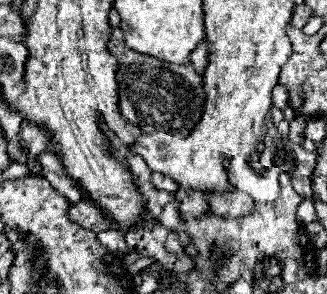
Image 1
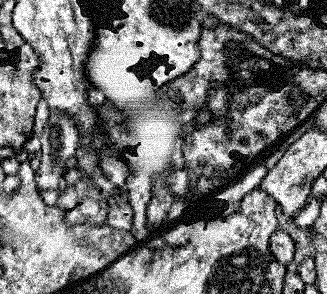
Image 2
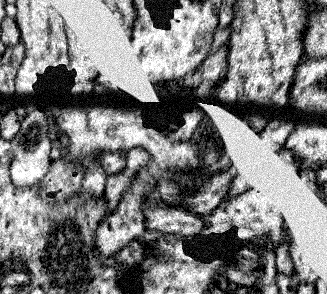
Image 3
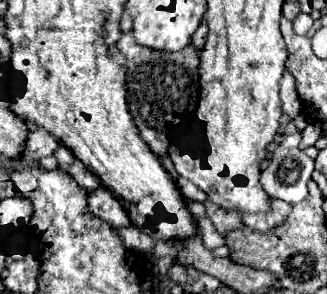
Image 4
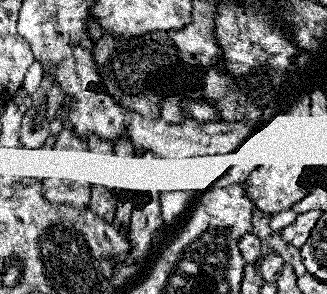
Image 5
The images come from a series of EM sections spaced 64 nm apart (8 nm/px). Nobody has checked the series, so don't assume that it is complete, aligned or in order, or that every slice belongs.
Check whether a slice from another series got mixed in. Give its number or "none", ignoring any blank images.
none

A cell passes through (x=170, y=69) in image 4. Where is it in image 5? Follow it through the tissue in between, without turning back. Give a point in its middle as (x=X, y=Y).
(x=138, y=73)

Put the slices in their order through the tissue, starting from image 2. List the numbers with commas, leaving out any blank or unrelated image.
2, 5, 3, 1, 4

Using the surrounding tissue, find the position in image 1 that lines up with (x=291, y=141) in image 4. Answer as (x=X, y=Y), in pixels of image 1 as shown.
(x=282, y=132)

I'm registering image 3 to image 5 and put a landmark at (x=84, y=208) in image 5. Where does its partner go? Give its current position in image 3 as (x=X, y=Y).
(x=81, y=184)

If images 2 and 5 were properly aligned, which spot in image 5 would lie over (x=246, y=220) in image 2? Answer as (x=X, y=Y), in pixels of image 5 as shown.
(x=214, y=214)

